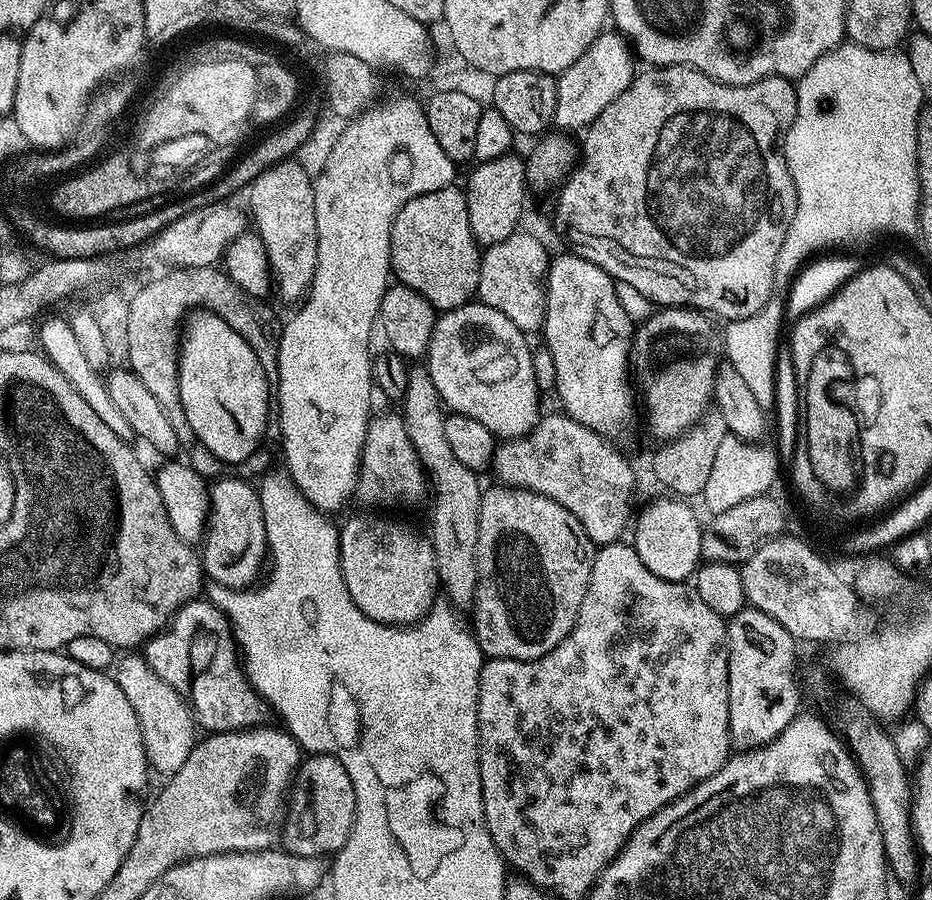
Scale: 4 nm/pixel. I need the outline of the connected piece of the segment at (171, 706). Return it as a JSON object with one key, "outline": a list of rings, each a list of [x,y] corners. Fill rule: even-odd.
{"outline":[[[140,654],[121,655],[114,664],[114,679],[118,690],[126,694],[126,702],[130,702],[130,707],[138,718],[149,769],[153,773],[177,772],[182,762],[190,758],[190,750],[198,739],[196,718],[192,715],[184,693],[174,690],[170,682],[162,682],[162,678],[158,678],[158,674],[150,670],[150,666]]]}

